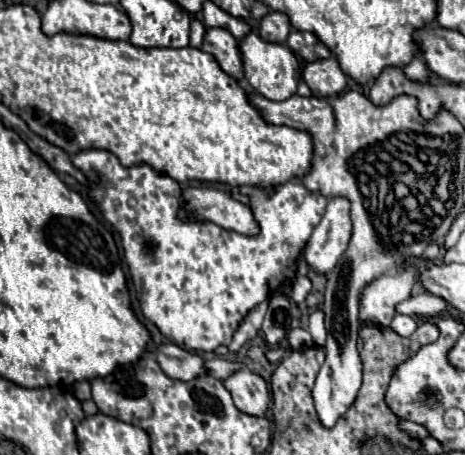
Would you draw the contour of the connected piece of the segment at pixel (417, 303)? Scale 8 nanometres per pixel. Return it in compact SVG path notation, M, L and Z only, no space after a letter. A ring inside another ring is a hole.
M420 293L416 297L410 297L402 303L396 305L396 313L402 313L402 315L426 315L426 317L432 317L432 315L440 315L446 311L446 301L442 297L436 297L436 295L430 295L430 293Z

